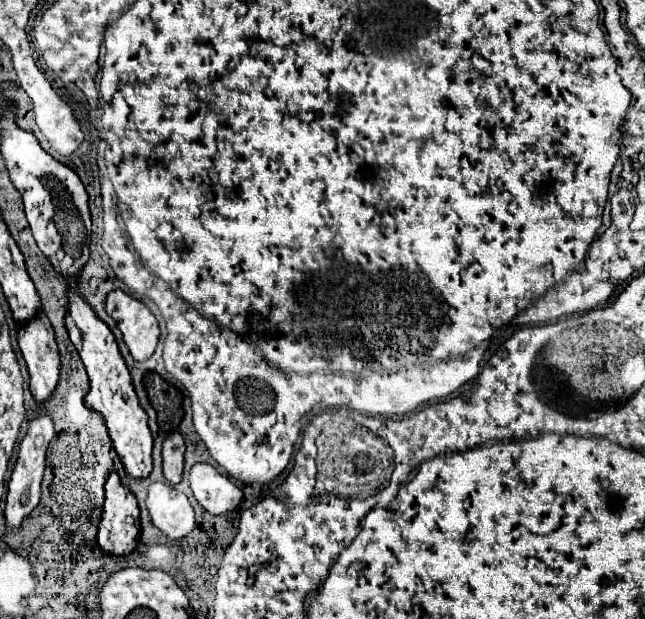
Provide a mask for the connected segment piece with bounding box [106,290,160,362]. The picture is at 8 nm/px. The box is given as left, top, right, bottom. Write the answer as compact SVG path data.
M122 290L108 294L106 312L118 322L132 358L138 362L148 360L160 338L160 326L154 314L140 300Z

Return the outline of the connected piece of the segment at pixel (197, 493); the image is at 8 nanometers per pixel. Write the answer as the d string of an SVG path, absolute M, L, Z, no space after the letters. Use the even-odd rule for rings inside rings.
M196 464L190 470L190 488L198 504L214 516L228 514L242 502L242 490L210 464Z

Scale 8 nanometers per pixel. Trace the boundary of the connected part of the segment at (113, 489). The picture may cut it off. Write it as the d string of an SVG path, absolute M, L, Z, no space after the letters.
M116 472L106 482L106 502L98 530L98 546L108 556L134 552L140 536L140 510L136 498L120 484Z

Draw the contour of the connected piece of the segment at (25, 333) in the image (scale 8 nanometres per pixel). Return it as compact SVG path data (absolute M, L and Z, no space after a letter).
M42 312L36 314L36 318L32 318L26 326L18 328L18 344L26 360L28 372L30 372L30 392L34 400L42 404L54 394L54 388L58 386L58 380L60 380L60 354L58 354L58 346L54 340L54 330L52 330L50 320Z

